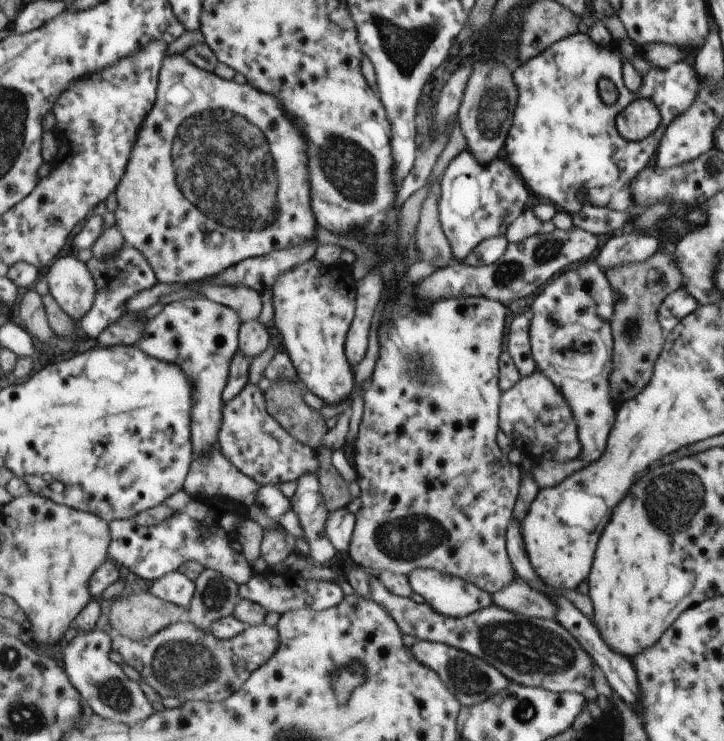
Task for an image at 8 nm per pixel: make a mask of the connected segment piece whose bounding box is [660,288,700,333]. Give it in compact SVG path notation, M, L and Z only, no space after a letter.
M677 289L664 300L660 308L660 321L665 332L670 333L688 314L699 308L696 301L685 289Z

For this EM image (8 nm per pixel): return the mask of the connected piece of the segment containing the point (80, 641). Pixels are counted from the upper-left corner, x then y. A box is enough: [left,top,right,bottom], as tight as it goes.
[64,632,156,725]

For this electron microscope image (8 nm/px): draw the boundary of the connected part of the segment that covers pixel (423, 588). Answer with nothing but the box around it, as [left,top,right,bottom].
[407,569,494,617]

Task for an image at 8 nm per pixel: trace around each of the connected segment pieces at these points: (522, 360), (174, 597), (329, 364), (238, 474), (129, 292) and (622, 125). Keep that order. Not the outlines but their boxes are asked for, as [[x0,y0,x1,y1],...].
[[507,314,536,378],[150,571,198,608],[273,259,358,406],[186,445,263,509],[82,244,159,344],[616,98,661,142]]

